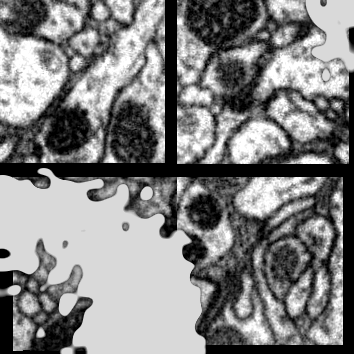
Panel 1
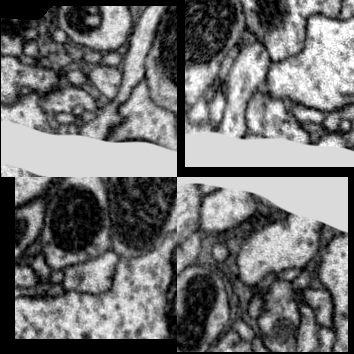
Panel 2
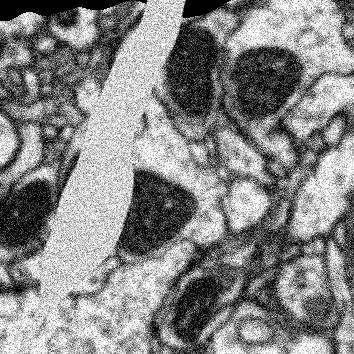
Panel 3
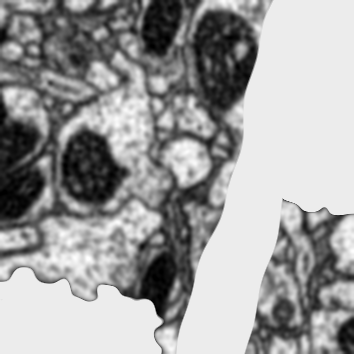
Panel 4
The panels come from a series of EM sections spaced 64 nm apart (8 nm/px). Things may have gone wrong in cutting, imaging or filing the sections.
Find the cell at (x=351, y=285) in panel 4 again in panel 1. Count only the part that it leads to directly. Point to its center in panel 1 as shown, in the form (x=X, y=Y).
(x=318, y=233)

